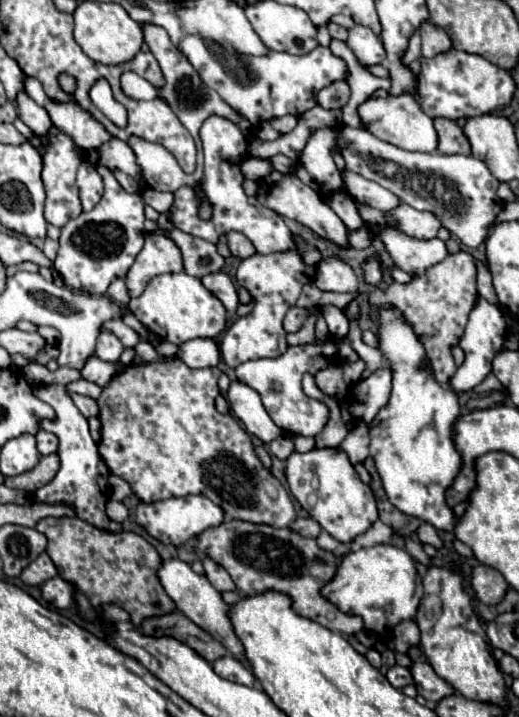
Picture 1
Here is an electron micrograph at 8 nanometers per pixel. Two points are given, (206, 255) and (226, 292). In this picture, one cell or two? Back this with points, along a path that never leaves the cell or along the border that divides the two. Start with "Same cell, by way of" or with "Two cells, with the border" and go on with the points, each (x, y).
Two cells, with the border (200, 278), (205, 277), (205, 275), (210, 275), (211, 273), (218, 273), (219, 271), (222, 271)

